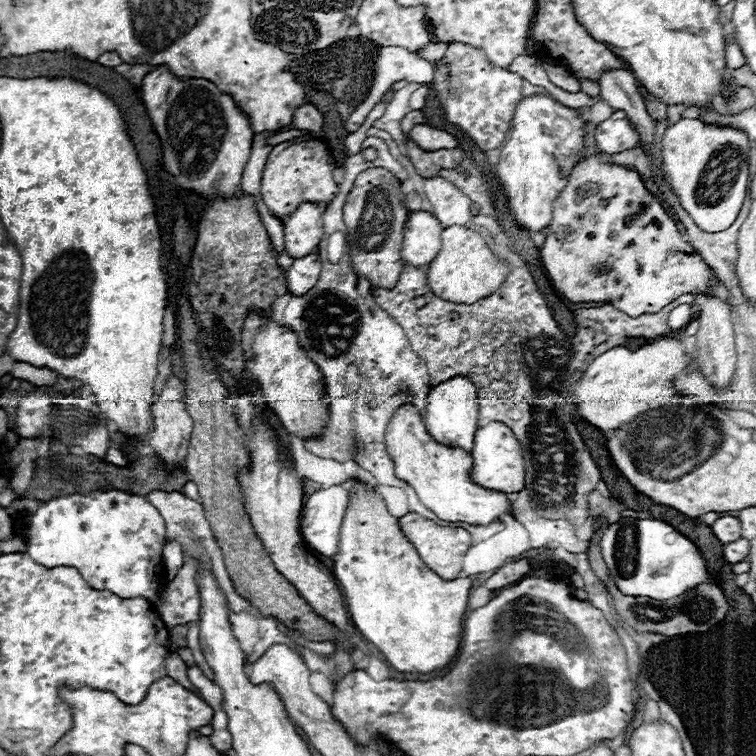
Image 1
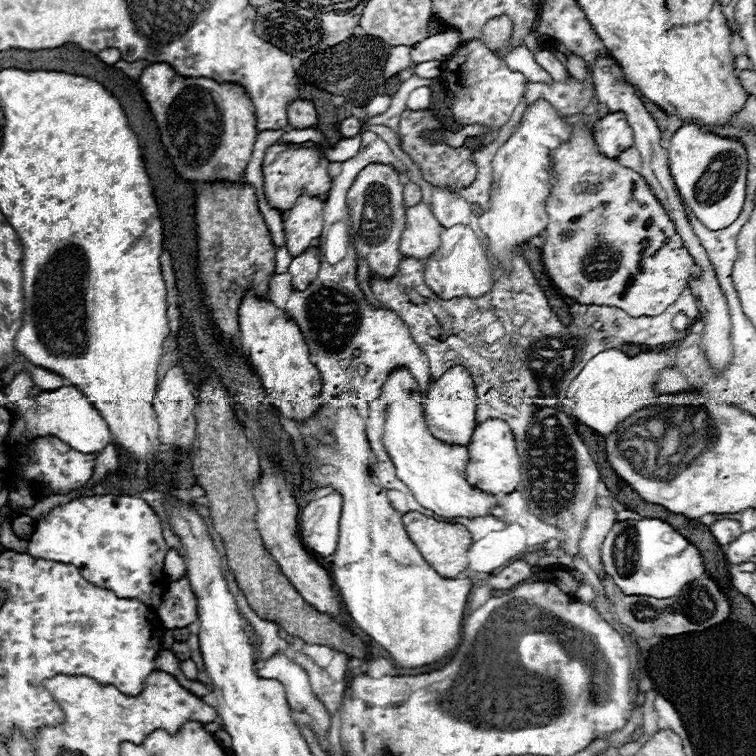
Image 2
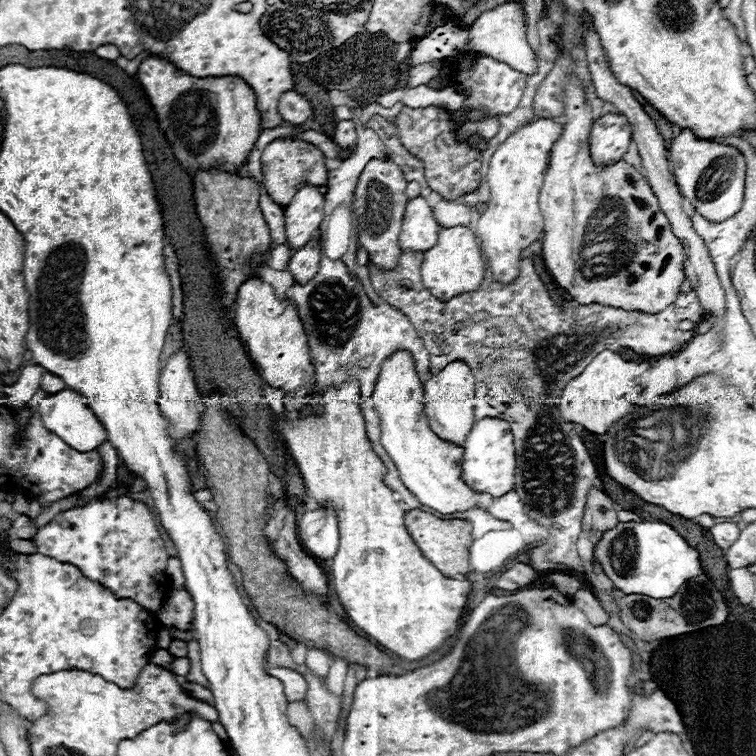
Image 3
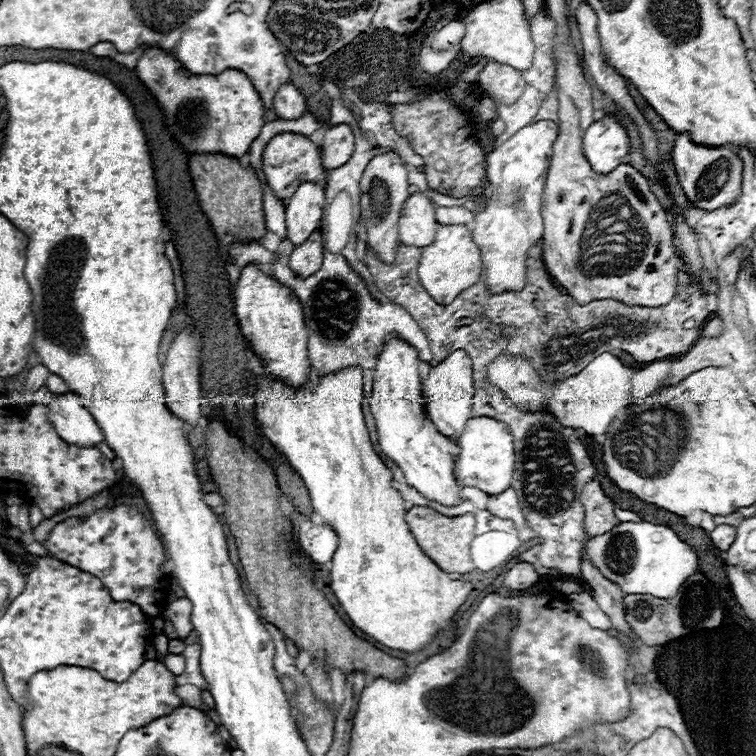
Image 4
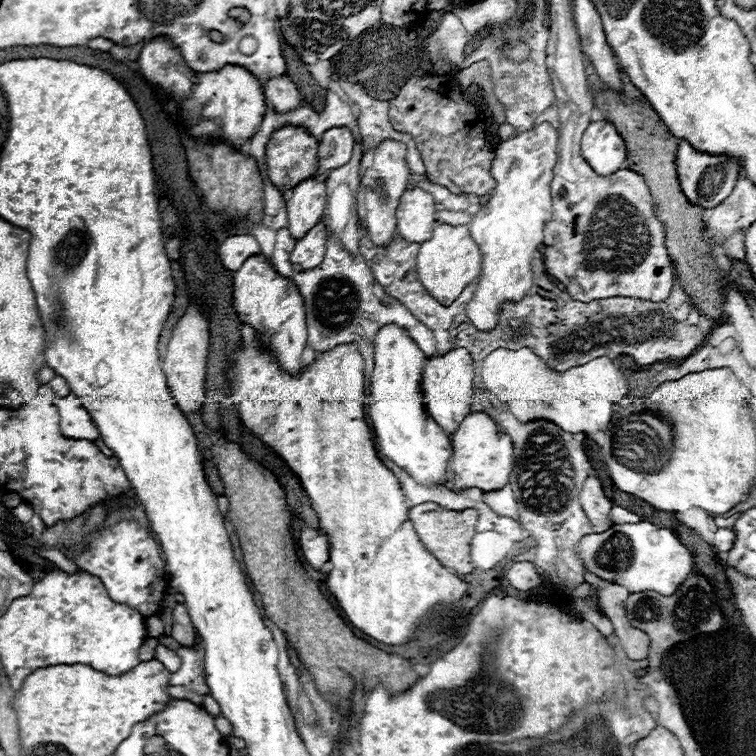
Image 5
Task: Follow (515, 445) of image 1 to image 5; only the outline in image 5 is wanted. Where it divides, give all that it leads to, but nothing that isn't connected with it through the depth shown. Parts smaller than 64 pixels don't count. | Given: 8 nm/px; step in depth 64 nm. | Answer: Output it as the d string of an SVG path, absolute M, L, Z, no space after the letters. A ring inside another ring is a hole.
M474 412L462 420L458 432L448 436L454 444L454 456L450 458L448 480L456 488L480 488L482 492L500 490L510 482L512 466L514 466L514 448L512 440L500 426L490 420L484 412Z

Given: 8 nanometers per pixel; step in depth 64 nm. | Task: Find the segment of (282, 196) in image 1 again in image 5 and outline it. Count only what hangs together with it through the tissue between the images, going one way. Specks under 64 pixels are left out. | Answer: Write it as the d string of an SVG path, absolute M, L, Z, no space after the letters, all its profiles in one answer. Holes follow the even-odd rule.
M284 126L276 130L266 146L266 166L268 166L268 178L270 182L280 190L292 190L300 182L314 178L318 172L318 142L312 134L308 134L304 128Z

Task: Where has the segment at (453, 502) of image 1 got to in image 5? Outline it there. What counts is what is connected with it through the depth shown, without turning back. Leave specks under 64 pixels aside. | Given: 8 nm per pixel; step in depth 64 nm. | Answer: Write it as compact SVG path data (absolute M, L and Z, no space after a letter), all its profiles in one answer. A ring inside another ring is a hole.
M394 324L382 328L374 340L374 372L368 398L368 416L372 420L380 452L404 468L416 484L446 486L454 490L454 486L446 480L448 460L454 452L450 438L442 432L442 428L438 428L438 424L434 424L434 420L430 422L430 428L426 428L428 416L420 400L424 362L426 358L422 356L422 350L410 340L410 336L406 336L406 332L402 332L402 328L394 328Z

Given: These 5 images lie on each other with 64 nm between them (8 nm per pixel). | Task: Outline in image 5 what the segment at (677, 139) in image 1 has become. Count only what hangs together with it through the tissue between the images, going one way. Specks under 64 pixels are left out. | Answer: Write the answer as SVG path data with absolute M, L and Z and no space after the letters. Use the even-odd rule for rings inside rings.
M680 140L680 144L678 144L676 170L678 170L678 180L680 180L682 192L686 194L686 198L692 204L696 204L700 208L714 208L722 200L726 200L732 194L732 190L736 188L736 182L740 176L740 166L732 158L728 158L724 154L714 156L708 152L700 152L700 150L692 148L692 144L686 140Z

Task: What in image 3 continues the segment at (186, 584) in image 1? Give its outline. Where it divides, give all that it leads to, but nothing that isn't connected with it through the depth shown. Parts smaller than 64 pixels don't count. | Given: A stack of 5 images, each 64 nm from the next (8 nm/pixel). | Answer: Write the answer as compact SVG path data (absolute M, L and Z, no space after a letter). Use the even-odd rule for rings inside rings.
M184 588L172 590L170 596L162 602L162 606L158 610L158 620L164 626L188 630L192 626L192 620L194 620L194 600L192 600L192 596Z

